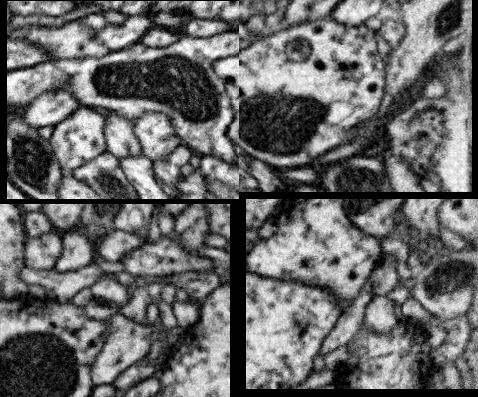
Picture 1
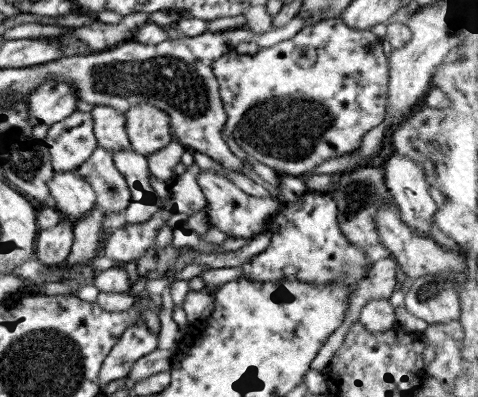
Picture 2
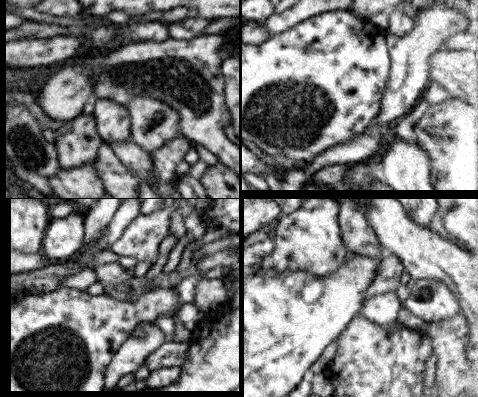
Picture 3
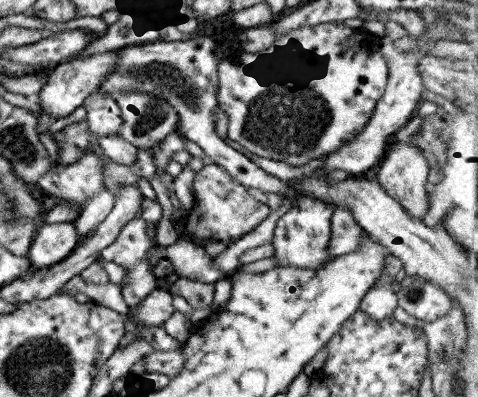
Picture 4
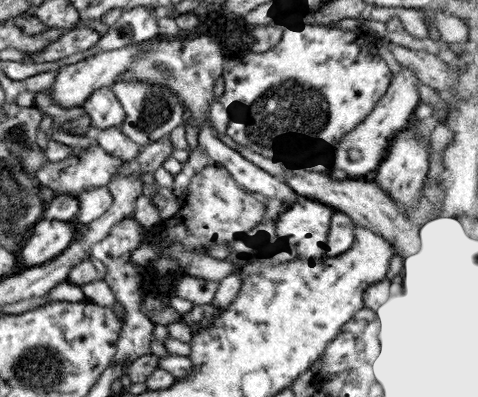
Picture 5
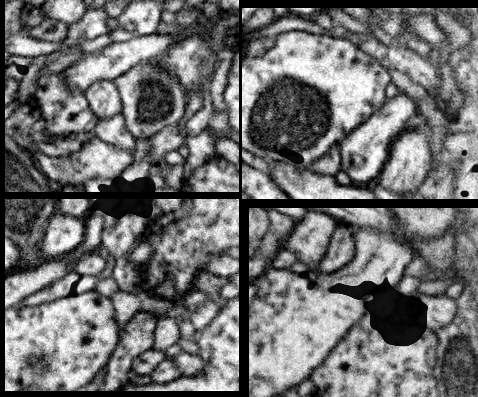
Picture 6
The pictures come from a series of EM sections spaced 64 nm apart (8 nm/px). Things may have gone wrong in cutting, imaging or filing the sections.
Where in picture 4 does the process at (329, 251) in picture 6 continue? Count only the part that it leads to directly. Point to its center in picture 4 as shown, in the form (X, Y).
(345, 236)

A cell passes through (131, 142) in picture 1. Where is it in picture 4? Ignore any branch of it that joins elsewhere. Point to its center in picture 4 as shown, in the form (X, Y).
(103, 117)

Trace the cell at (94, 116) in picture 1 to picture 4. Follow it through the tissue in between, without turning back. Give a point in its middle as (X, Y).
(73, 141)

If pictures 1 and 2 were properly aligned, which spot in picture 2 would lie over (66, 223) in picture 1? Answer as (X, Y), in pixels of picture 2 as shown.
(76, 218)

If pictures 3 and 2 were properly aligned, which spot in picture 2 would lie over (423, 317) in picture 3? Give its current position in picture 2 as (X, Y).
(419, 317)

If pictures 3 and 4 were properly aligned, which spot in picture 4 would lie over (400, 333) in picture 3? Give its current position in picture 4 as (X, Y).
(396, 333)

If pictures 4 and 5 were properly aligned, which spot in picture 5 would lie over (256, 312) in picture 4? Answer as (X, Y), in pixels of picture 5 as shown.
(260, 311)

